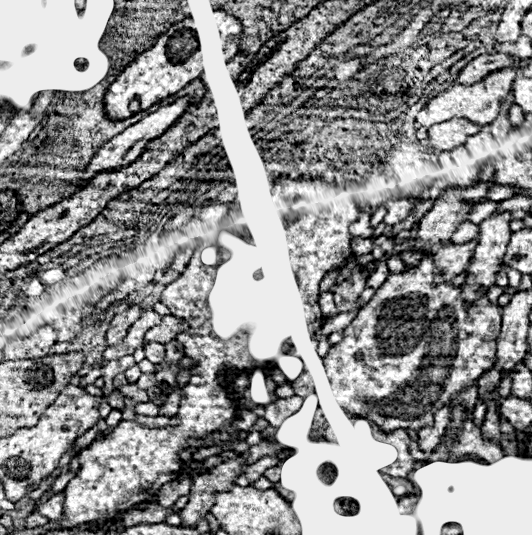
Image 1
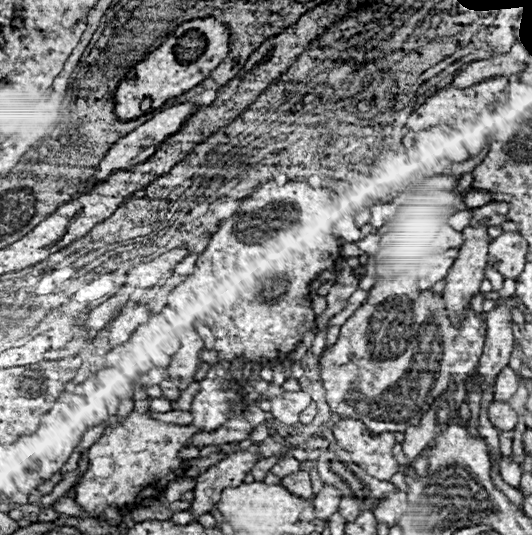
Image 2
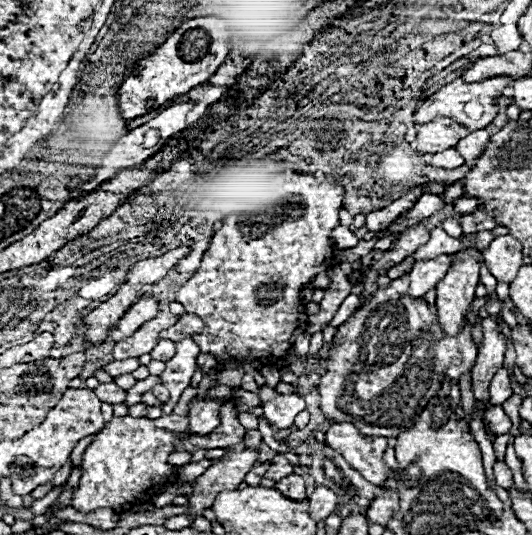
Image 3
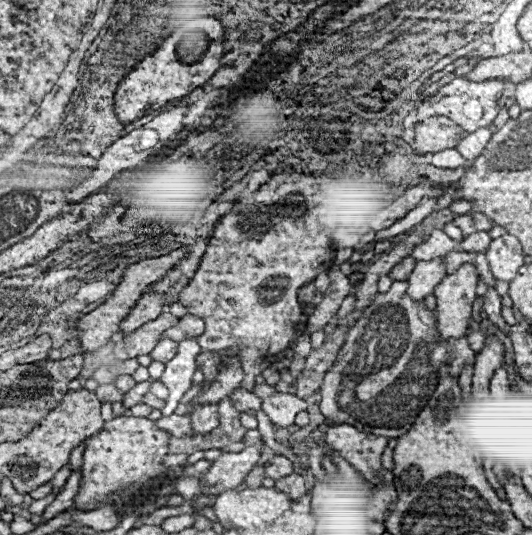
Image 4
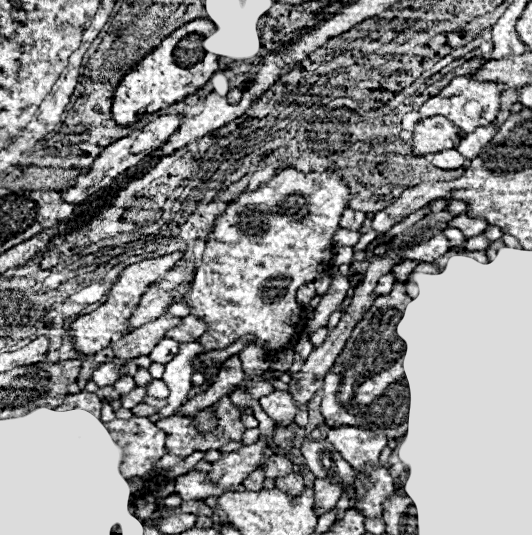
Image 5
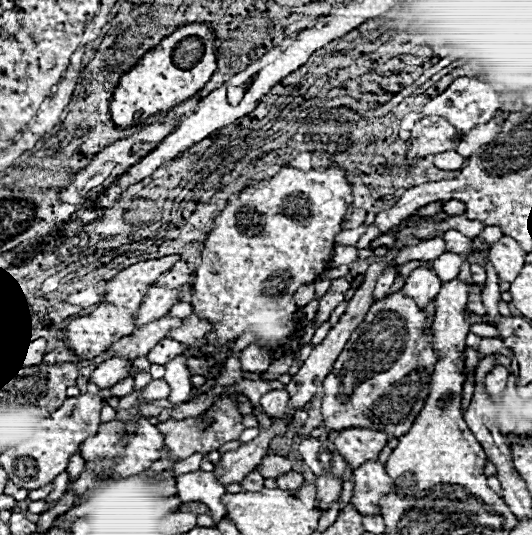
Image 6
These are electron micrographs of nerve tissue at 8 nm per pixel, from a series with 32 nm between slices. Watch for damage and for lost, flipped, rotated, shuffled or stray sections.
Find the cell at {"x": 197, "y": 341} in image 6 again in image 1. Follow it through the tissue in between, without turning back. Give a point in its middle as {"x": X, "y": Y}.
{"x": 165, "y": 333}

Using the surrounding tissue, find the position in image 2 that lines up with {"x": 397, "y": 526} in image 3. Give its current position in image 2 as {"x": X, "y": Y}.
{"x": 403, "y": 522}

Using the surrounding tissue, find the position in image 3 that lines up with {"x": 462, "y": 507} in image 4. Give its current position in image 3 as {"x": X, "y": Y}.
{"x": 462, "y": 507}

